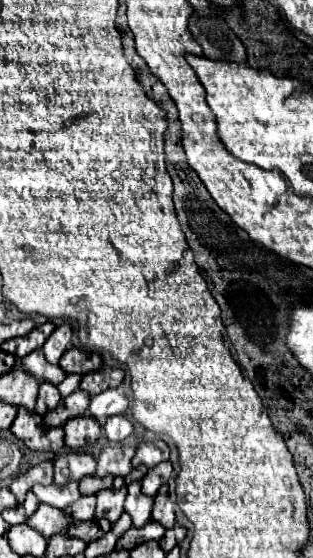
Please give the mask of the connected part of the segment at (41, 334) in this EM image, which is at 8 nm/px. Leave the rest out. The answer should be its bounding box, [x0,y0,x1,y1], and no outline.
[16,322,56,358]

